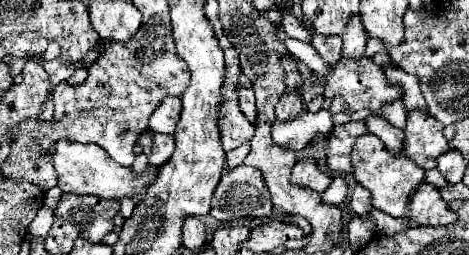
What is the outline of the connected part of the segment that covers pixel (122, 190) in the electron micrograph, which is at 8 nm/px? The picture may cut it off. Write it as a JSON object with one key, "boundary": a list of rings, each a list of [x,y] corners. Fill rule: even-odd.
{"boundary":[[[58,141],[56,151],[52,155],[52,163],[58,175],[58,187],[64,193],[74,195],[96,195],[102,199],[136,199],[138,195],[146,193],[152,183],[158,177],[158,169],[146,169],[140,175],[134,173],[130,167],[122,167],[108,153],[98,145],[82,145],[82,143],[70,143],[70,141]]]}

